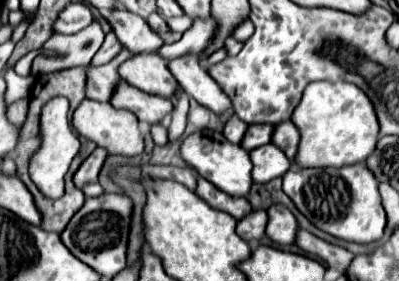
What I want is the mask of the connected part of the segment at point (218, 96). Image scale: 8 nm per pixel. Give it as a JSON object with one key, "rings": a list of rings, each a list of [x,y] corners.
{"rings":[[[178,58],[178,62],[170,62],[170,72],[186,94],[196,98],[202,106],[208,106],[214,114],[232,110],[232,100],[220,88],[220,84],[210,78],[198,58]]]}

